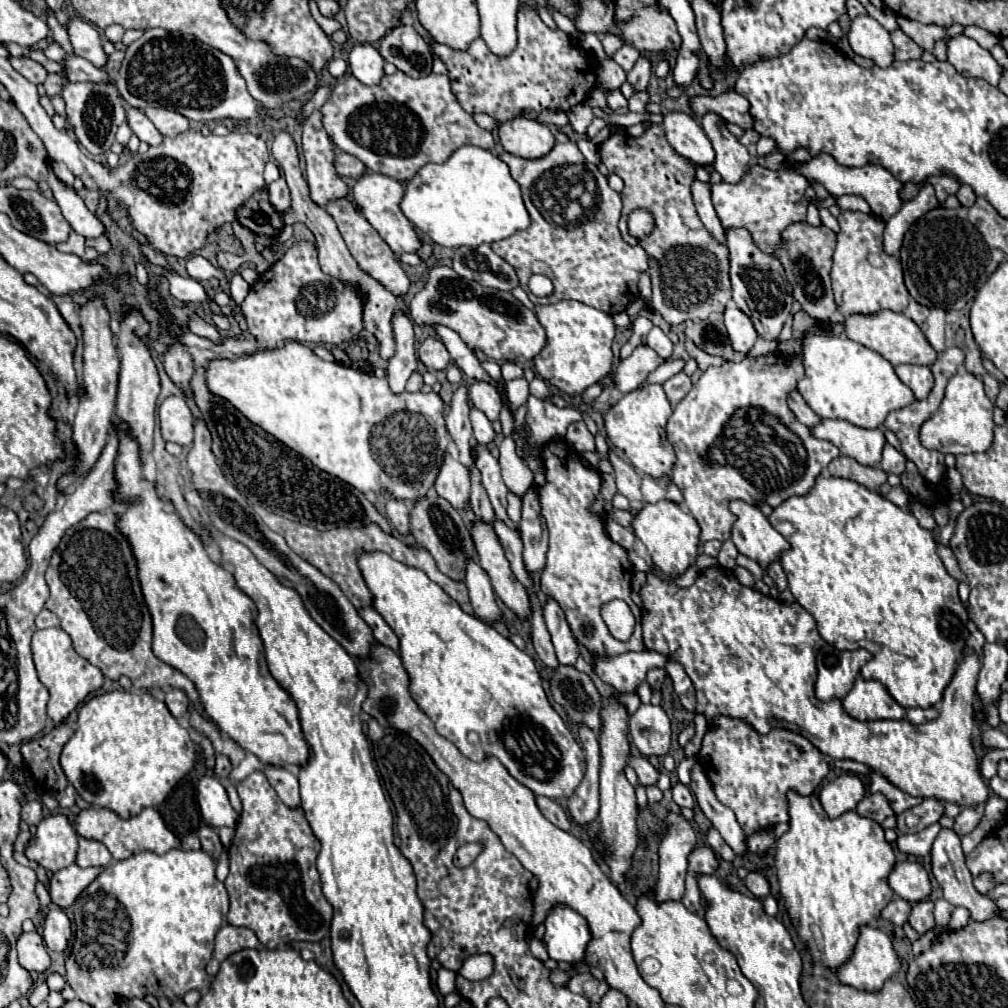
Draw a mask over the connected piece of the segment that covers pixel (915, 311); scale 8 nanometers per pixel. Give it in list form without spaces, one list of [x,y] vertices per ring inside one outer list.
[[[909,301],[909,305],[907,305],[907,309],[903,311],[903,315],[905,317],[909,317],[909,319],[913,319],[917,325],[921,325],[927,317],[929,317],[929,309],[927,307],[923,307],[923,305],[919,305],[917,301]]]

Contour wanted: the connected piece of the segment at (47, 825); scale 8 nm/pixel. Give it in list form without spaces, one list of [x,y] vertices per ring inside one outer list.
[[[57,813],[41,819],[35,831],[35,845],[25,849],[25,855],[55,873],[75,863],[77,857],[77,833],[71,821]]]

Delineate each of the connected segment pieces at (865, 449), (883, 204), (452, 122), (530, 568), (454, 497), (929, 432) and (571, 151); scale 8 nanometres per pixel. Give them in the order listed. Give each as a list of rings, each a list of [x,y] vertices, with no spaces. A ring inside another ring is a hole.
[[[821,419],[811,427],[811,435],[823,441],[831,441],[841,455],[853,457],[861,465],[877,465],[885,445],[885,435],[879,429],[859,429],[849,421]]]
[[[819,153],[815,157],[811,157],[809,161],[789,161],[785,159],[783,161],[783,167],[789,169],[789,171],[795,171],[799,175],[803,175],[809,183],[819,183],[823,185],[829,195],[833,197],[841,197],[841,195],[859,195],[863,197],[869,207],[871,207],[871,213],[877,217],[877,219],[883,219],[887,221],[891,215],[895,215],[901,207],[901,201],[899,201],[899,189],[901,189],[901,181],[897,181],[887,169],[883,169],[881,165],[863,165],[863,167],[843,167],[839,165],[831,155],[827,153]]]
[[[405,73],[385,75],[379,85],[363,85],[353,75],[345,75],[333,87],[329,99],[321,105],[321,123],[335,149],[345,151],[365,163],[367,169],[395,177],[411,179],[425,163],[443,163],[463,145],[475,145],[493,151],[495,139],[481,129],[473,117],[463,111],[451,93],[447,75],[427,75],[411,79]]]
[[[529,487],[529,491],[523,497],[523,515],[519,523],[519,535],[523,541],[525,571],[533,575],[535,571],[543,569],[545,553],[547,553],[547,525],[539,513],[539,501],[535,501],[533,487]]]
[[[445,453],[443,457],[443,469],[439,471],[439,477],[435,481],[435,491],[439,493],[439,497],[447,499],[459,511],[469,507],[471,493],[469,473],[449,453]]]
[[[961,371],[949,381],[945,389],[945,399],[939,405],[937,413],[923,423],[921,443],[927,449],[935,449],[943,455],[987,451],[993,443],[993,427],[993,403],[985,395],[981,379],[977,379],[973,373]]]
[[[557,143],[547,157],[527,161],[521,157],[515,157],[511,153],[499,153],[501,161],[509,165],[511,177],[519,183],[521,195],[525,201],[527,211],[531,211],[531,225],[523,231],[513,233],[511,237],[491,243],[491,249],[505,259],[519,277],[519,287],[523,287],[527,293],[527,281],[531,275],[541,273],[549,277],[555,285],[553,297],[547,299],[535,299],[539,305],[557,303],[563,299],[577,299],[589,307],[595,307],[599,311],[605,311],[609,315],[621,313],[639,297],[637,281],[643,271],[647,271],[647,253],[641,247],[631,247],[621,239],[621,233],[617,229],[617,221],[621,217],[621,197],[617,191],[613,191],[607,185],[607,179],[599,173],[599,169],[589,163],[575,143]]]

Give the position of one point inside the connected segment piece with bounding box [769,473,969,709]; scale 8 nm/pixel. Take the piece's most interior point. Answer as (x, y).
(871, 577)

